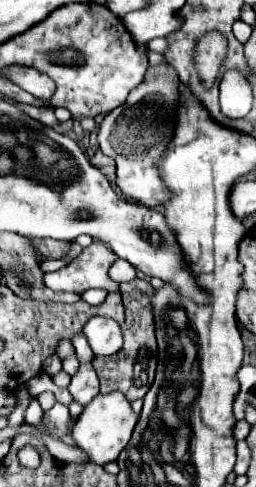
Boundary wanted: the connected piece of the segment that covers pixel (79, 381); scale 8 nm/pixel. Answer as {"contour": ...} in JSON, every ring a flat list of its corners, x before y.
{"contour":[[82,363,78,373,72,377,68,391,72,393,74,401,80,405,88,405,98,395,98,375,92,367,92,363]]}

